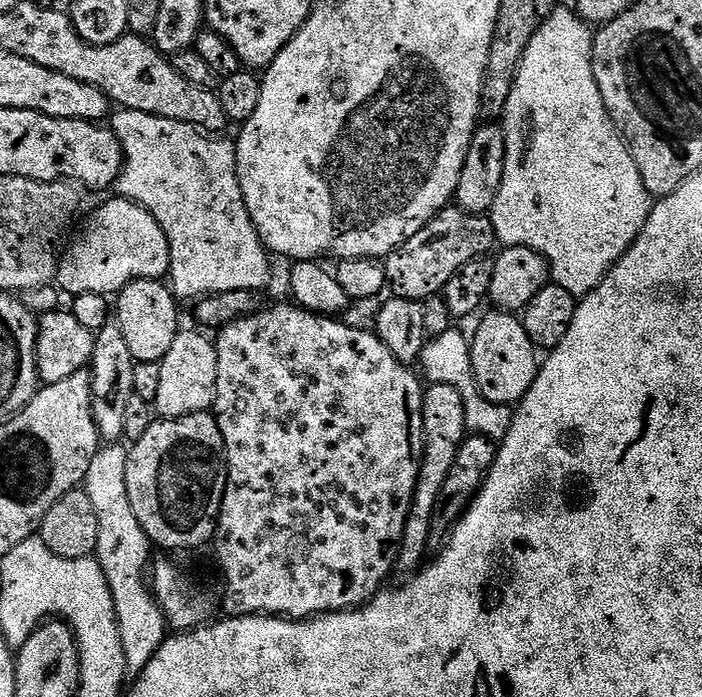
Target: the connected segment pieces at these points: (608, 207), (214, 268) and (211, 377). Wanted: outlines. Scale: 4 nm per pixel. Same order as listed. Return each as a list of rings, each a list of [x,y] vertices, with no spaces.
[[[557,7],[556,11],[544,21],[544,25],[536,29],[517,67],[516,80],[512,83],[510,98],[506,102],[502,117],[502,127],[507,134],[506,170],[502,178],[502,186],[498,190],[498,198],[490,213],[490,219],[497,241],[504,248],[532,248],[535,252],[539,252],[548,262],[550,276],[554,283],[570,290],[573,296],[583,298],[603,282],[608,271],[612,269],[612,265],[621,260],[638,236],[642,234],[652,213],[654,198],[646,190],[642,182],[642,174],[638,170],[636,160],[632,157],[632,150],[628,147],[628,141],[616,127],[616,123],[612,121],[612,116],[606,110],[604,99],[598,90],[598,82],[594,78],[592,65],[593,29],[581,20],[571,7],[568,8]]]
[[[127,110],[117,111],[115,115],[111,117],[110,127],[112,131],[116,133],[116,136],[119,137],[120,144],[124,147],[124,171],[120,173],[120,179],[118,181],[118,189],[120,188],[120,190],[118,190],[119,195],[127,200],[132,200],[134,203],[140,204],[142,207],[144,207],[150,214],[154,216],[154,218],[157,219],[157,222],[159,222],[161,224],[162,229],[164,229],[165,234],[168,238],[169,248],[172,251],[170,287],[173,293],[175,293],[175,295],[179,297],[181,301],[192,300],[191,302],[196,302],[205,296],[221,296],[223,292],[233,292],[234,290],[246,290],[247,292],[259,293],[261,291],[260,288],[266,287],[267,284],[271,282],[273,257],[270,255],[268,249],[265,248],[264,242],[260,238],[260,231],[256,229],[256,223],[252,221],[252,215],[250,214],[250,210],[248,209],[248,206],[244,201],[244,191],[242,190],[242,186],[240,185],[240,167],[236,165],[236,146],[231,139],[229,141],[220,140],[224,138],[217,138],[215,135],[205,134],[203,131],[201,131],[201,129],[196,128],[192,124],[183,124],[182,122],[178,122],[177,120],[171,120],[170,118],[162,118],[161,116],[151,116],[150,114],[146,114],[145,112],[130,112]]]
[[[181,331],[174,346],[170,346],[163,360],[159,361],[160,381],[156,384],[154,408],[161,417],[177,420],[180,416],[207,412],[215,405],[218,354],[215,343],[211,339],[208,341],[203,331],[200,332]]]

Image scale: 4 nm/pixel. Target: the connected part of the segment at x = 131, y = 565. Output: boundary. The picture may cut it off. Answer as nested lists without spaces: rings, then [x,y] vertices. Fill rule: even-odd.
[[[112,442],[101,447],[94,462],[90,462],[90,470],[84,479],[82,491],[90,498],[94,514],[98,514],[98,546],[94,558],[102,566],[110,586],[110,594],[114,598],[128,670],[129,673],[139,674],[164,645],[166,621],[146,579],[150,561],[153,559],[154,545],[148,539],[146,530],[142,530],[138,518],[134,518],[134,506],[130,506],[130,494],[126,490],[129,449],[123,448],[124,446],[123,443]]]

